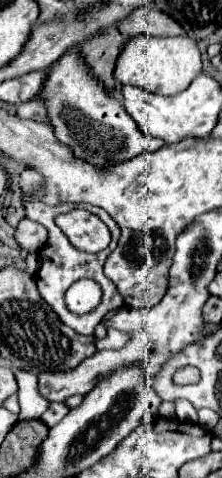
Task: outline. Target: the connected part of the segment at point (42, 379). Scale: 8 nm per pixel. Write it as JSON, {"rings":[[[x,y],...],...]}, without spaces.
{"rings":[[[136,333],[136,335],[132,337],[132,341],[130,341],[126,347],[122,347],[120,351],[98,351],[98,353],[94,353],[94,355],[88,357],[88,359],[84,359],[78,367],[74,367],[74,369],[70,369],[70,371],[52,371],[52,373],[42,373],[42,375],[38,375],[38,391],[40,391],[40,395],[42,395],[46,401],[50,401],[50,403],[54,403],[54,401],[64,401],[66,397],[76,395],[76,393],[86,395],[100,379],[104,379],[106,375],[110,375],[114,369],[118,369],[118,367],[122,367],[122,365],[126,365],[126,363],[132,363],[134,359],[144,357],[148,351],[150,351],[148,339],[146,339],[142,333]]]}

